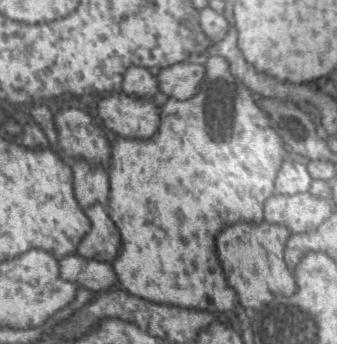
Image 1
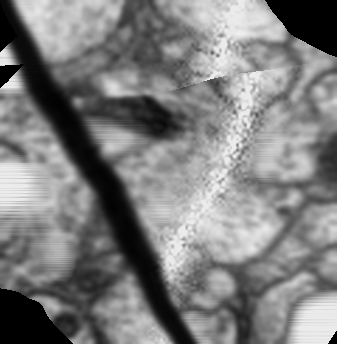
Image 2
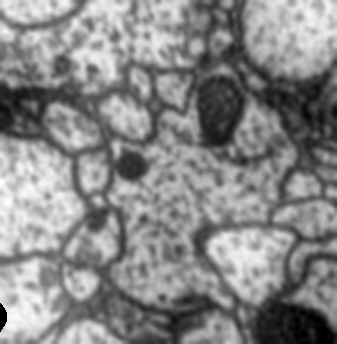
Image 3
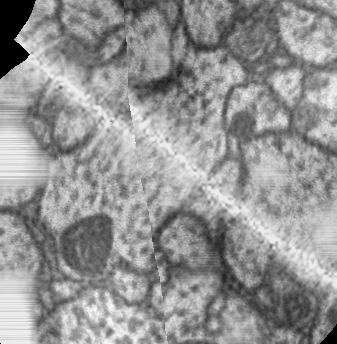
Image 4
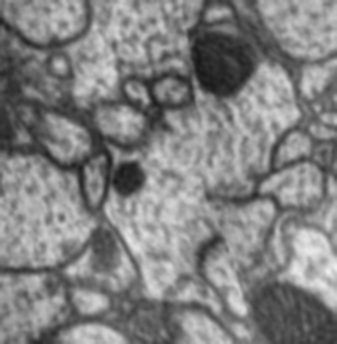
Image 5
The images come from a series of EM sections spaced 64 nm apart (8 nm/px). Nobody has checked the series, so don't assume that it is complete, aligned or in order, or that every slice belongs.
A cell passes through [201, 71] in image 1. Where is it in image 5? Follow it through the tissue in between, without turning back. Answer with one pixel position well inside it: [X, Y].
[170, 90]

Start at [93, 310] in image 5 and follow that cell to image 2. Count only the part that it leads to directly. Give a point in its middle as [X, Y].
[218, 287]

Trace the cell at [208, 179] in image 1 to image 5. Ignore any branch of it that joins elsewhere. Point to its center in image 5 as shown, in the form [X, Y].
[214, 123]

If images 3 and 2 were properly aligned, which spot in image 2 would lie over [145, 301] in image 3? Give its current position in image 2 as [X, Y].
[263, 246]

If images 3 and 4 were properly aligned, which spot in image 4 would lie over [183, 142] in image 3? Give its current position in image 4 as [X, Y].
[137, 226]

